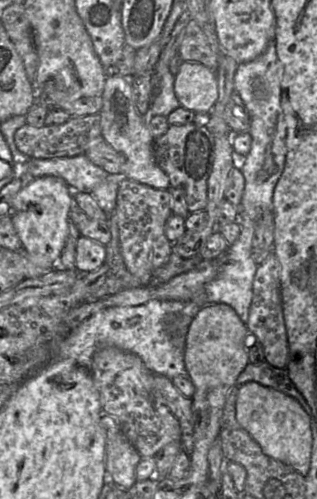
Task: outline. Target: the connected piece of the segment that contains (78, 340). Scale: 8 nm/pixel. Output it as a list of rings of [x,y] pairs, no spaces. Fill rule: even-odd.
[[[152,299],[139,306],[102,309],[71,331],[61,343],[57,359],[72,359],[90,370],[95,352],[113,346],[139,356],[154,374],[170,379],[187,376],[186,338],[189,327],[201,308],[190,301]]]

